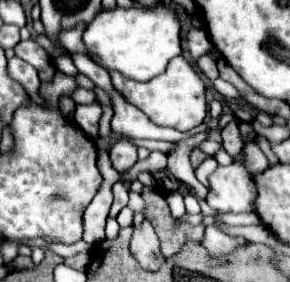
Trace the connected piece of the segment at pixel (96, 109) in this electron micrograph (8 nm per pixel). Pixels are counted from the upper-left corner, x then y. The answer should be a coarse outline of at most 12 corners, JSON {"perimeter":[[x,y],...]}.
{"perimeter":[[98,102],[76,106],[74,122],[98,138],[102,116]]}

